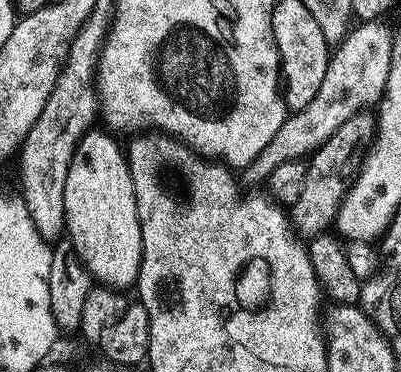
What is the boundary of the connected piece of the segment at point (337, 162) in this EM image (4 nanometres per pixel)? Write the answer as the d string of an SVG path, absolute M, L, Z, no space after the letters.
M369 109L360 111L355 113L355 117L350 117L347 121L343 121L343 125L339 125L339 129L335 129L335 133L331 133L331 137L327 137L324 145L308 156L307 177L303 181L303 193L299 193L299 201L291 204L291 222L298 236L312 237L314 235L323 235L336 224L337 214L341 208L341 202L345 199L347 190L345 174L349 171L349 162L356 157L357 150L361 146L364 148L366 145L372 144L376 129L377 115Z

